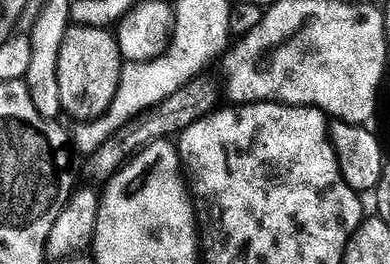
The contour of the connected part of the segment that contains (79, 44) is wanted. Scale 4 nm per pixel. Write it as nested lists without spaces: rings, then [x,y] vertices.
[[[70,25],[71,36],[65,36],[67,44],[59,48],[59,100],[61,109],[70,114],[74,123],[95,122],[102,118],[115,100],[115,92],[121,83],[123,59],[120,44],[112,33],[107,40],[97,40],[97,46],[89,46],[91,26]]]

